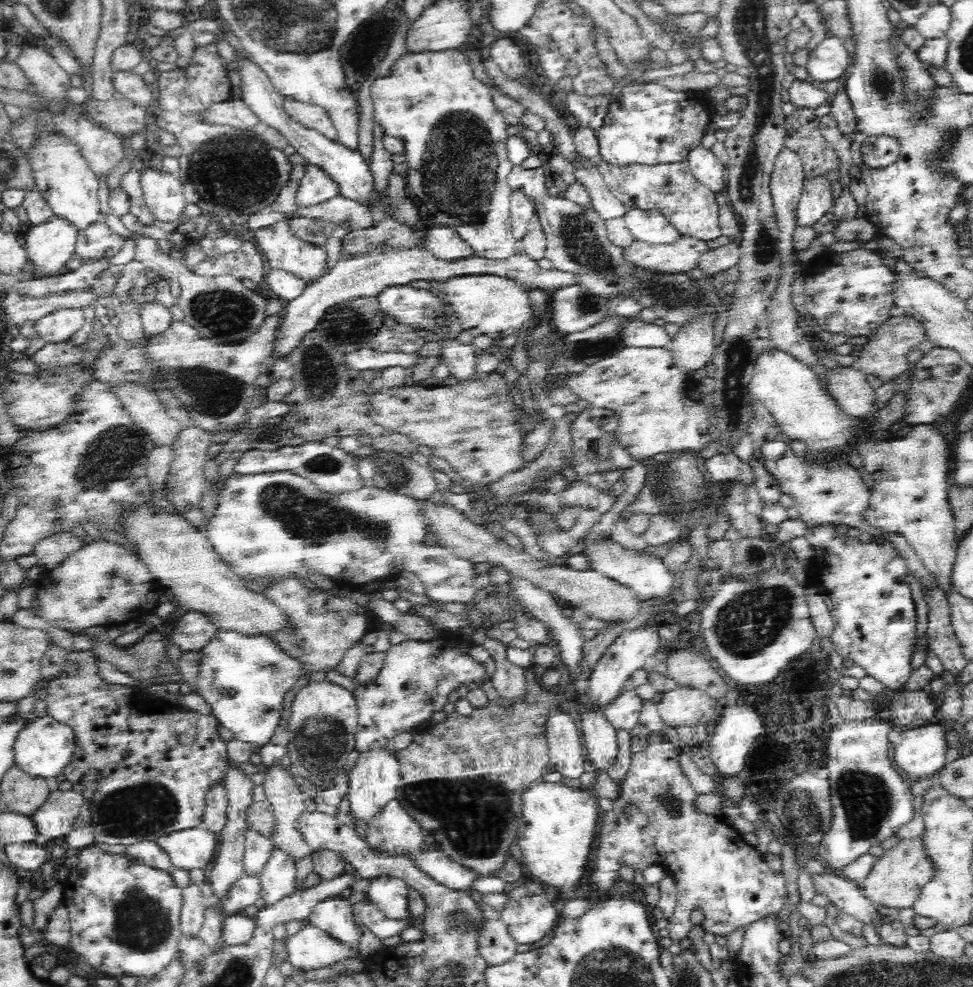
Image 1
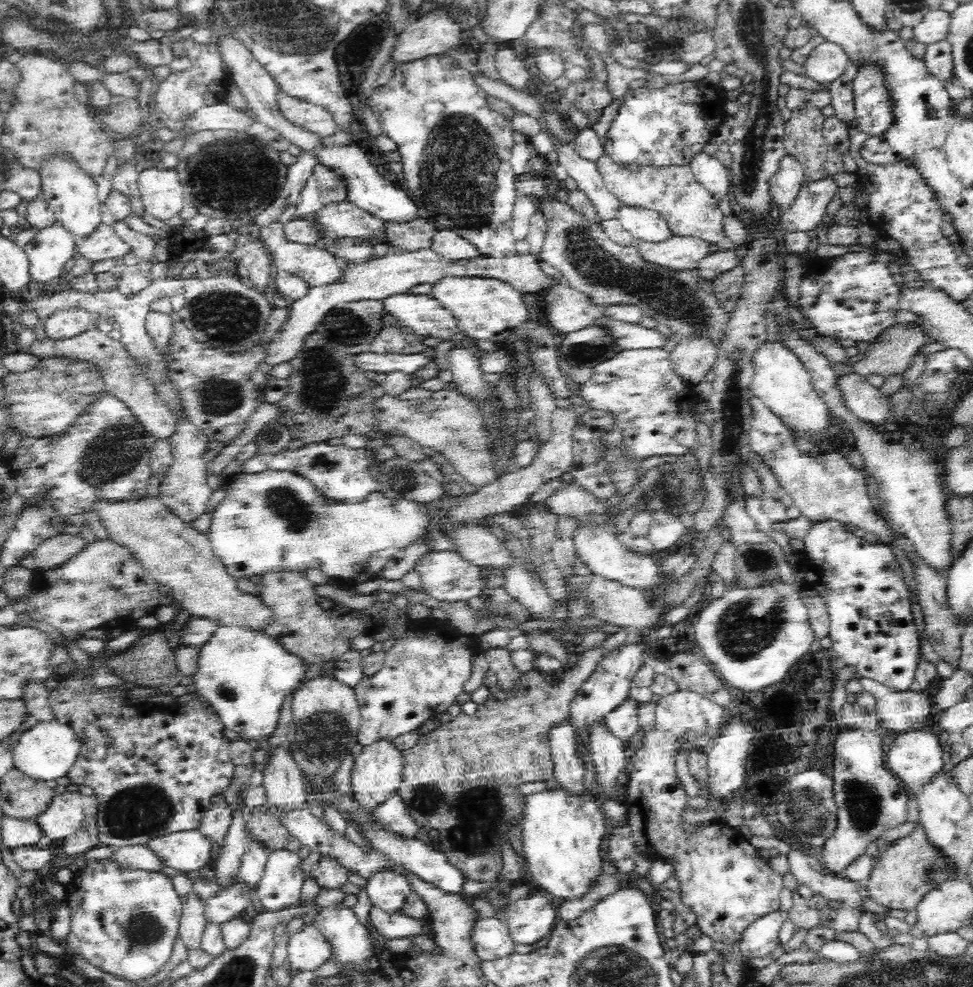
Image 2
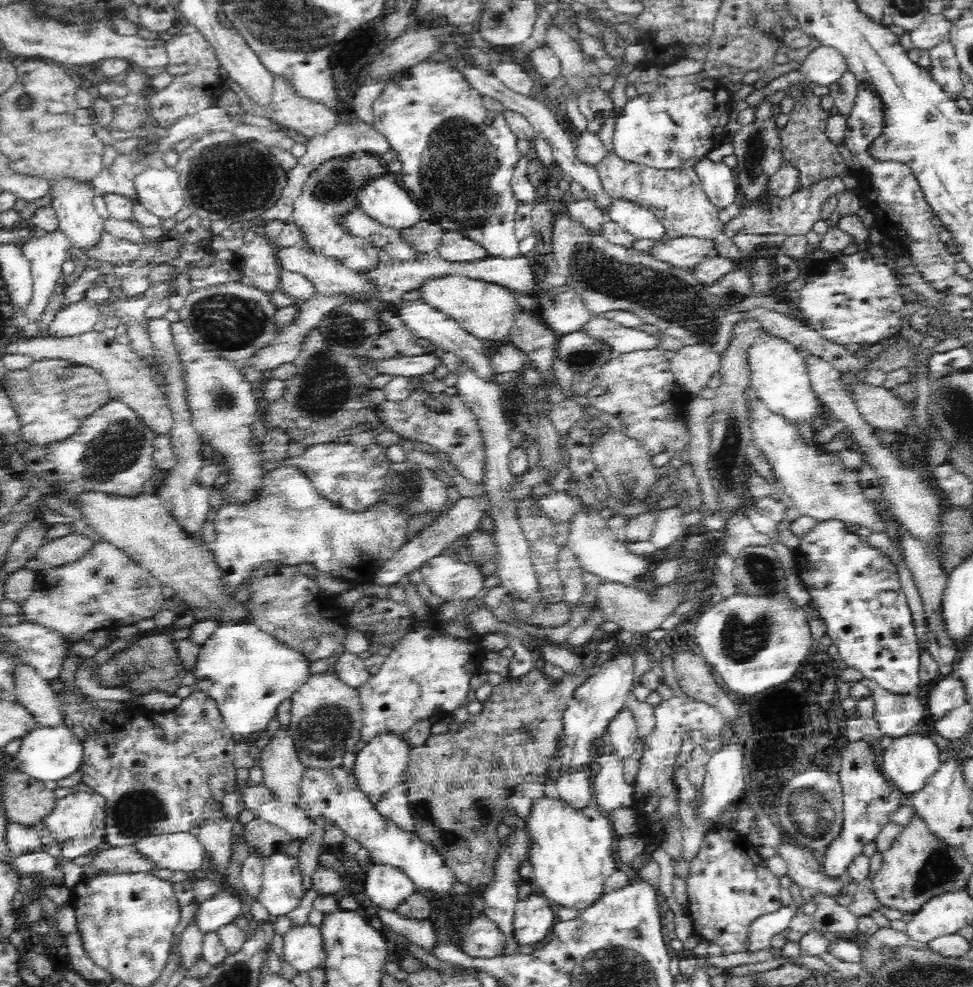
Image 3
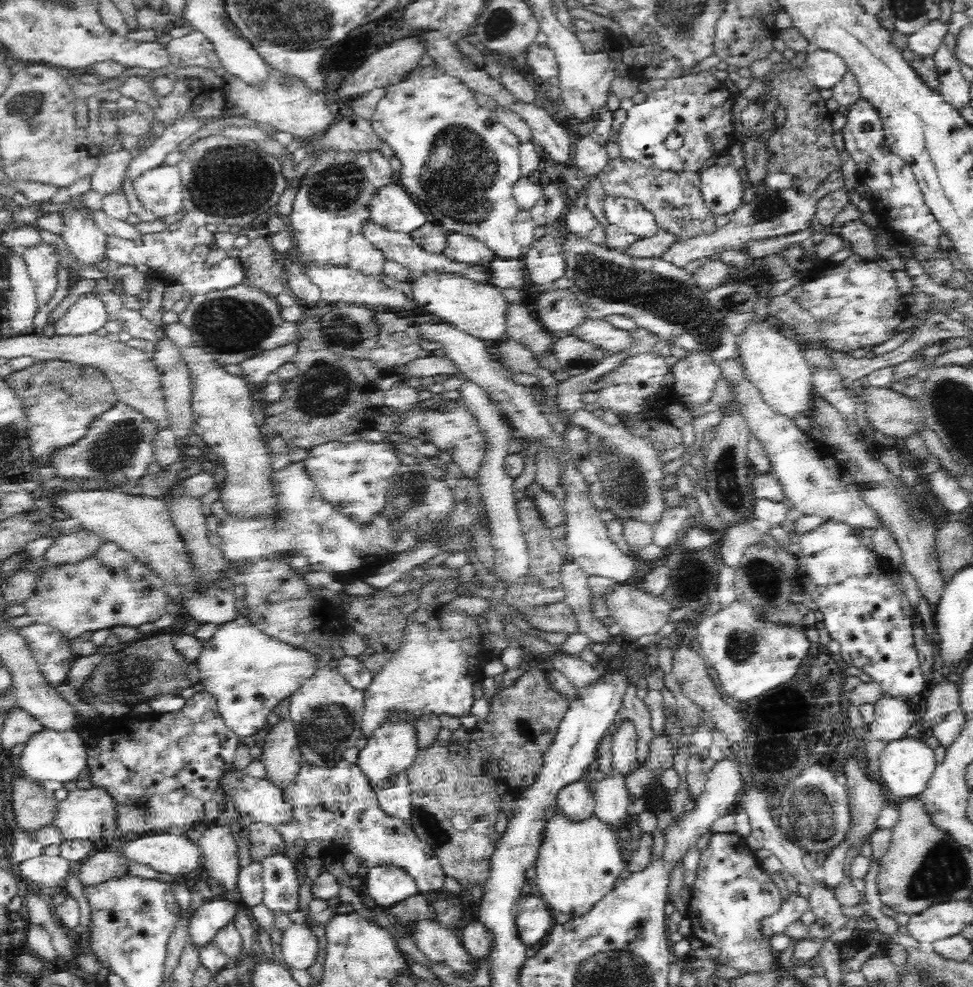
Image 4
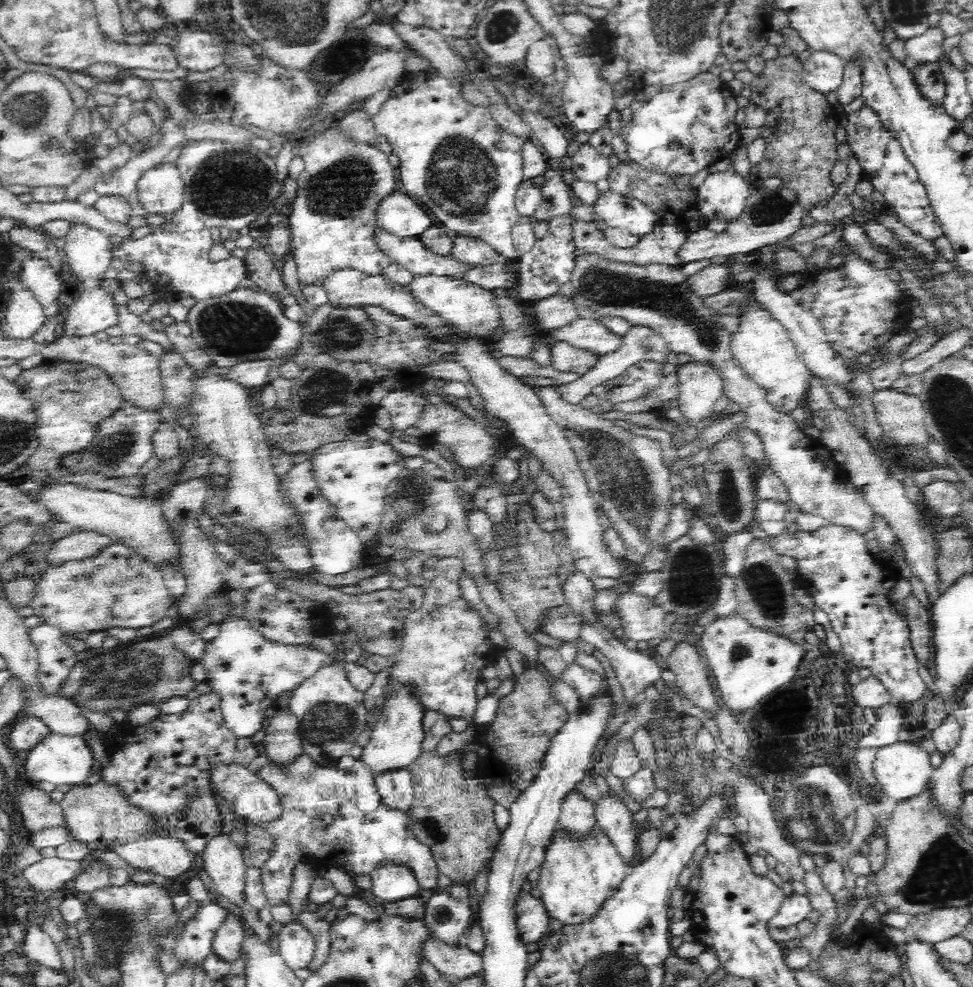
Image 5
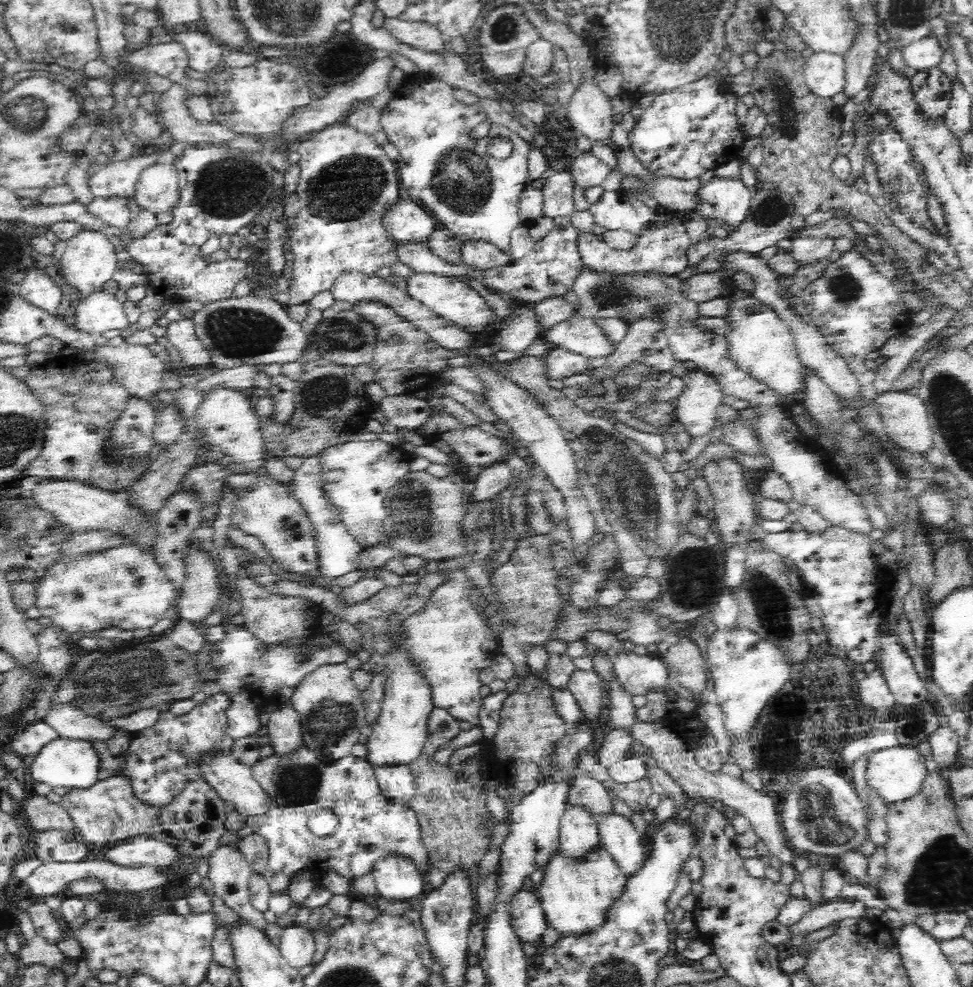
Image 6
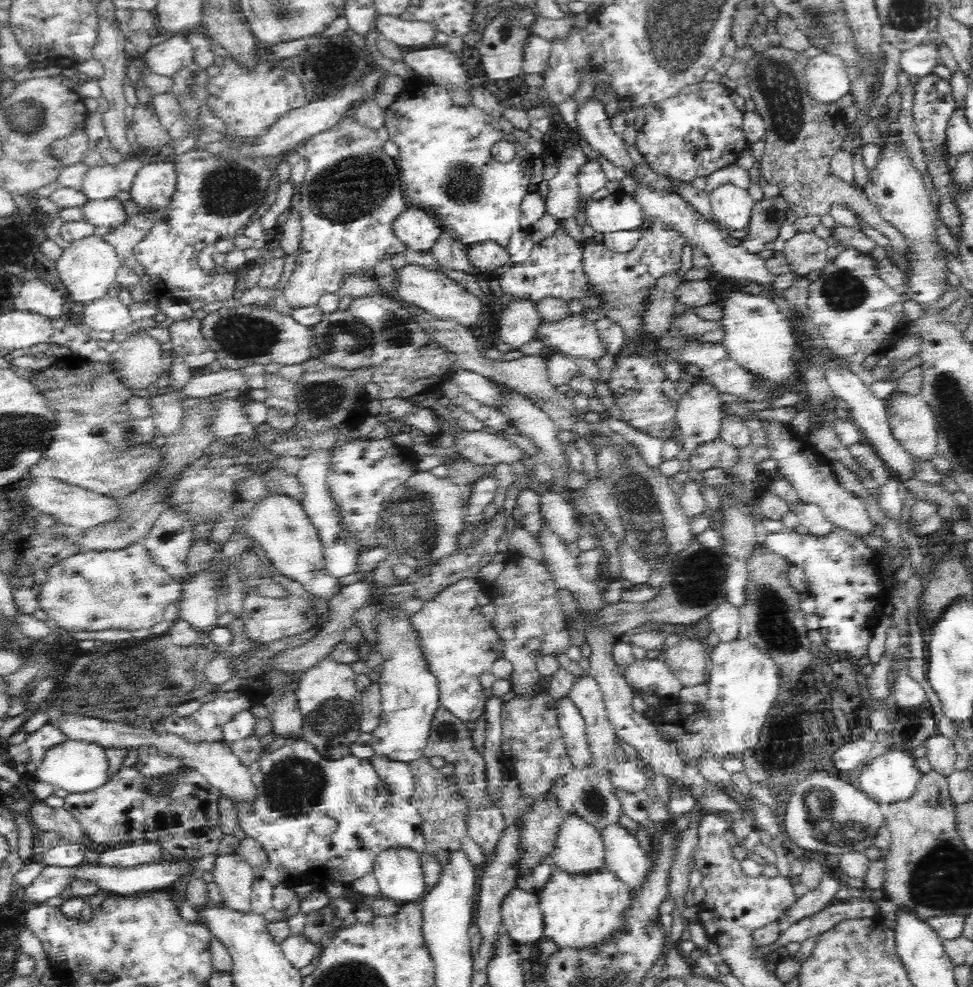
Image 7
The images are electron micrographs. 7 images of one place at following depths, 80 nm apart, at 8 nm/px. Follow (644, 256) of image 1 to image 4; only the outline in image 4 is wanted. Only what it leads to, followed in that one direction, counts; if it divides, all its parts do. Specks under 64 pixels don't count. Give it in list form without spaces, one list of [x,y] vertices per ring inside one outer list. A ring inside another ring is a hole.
[[[842,167],[835,168],[818,192],[810,196],[802,196],[794,188],[783,188],[775,191],[760,189],[754,198],[737,208],[736,214],[728,224],[714,229],[712,232],[697,234],[692,238],[680,239],[666,254],[664,260],[671,262],[678,268],[684,268],[689,262],[695,260],[709,260],[714,254],[722,254],[728,250],[743,252],[750,242],[762,242],[770,238],[788,236],[811,226],[817,202],[829,192],[841,189],[844,186],[844,172]]]

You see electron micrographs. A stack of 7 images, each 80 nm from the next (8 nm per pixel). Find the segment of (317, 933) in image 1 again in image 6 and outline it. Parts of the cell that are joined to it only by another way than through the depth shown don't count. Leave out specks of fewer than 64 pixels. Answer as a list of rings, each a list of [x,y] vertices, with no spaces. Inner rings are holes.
[[[296,924],[288,926],[283,929],[279,949],[290,965],[302,968],[312,963],[315,952],[313,932]]]

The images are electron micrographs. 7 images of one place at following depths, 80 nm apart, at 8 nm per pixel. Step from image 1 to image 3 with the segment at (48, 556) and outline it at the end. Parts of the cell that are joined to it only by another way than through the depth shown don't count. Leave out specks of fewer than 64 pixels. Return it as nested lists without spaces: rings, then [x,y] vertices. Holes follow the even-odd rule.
[[[78,533],[52,539],[43,544],[35,555],[40,573],[84,558],[84,554],[88,554],[97,542],[97,540]]]

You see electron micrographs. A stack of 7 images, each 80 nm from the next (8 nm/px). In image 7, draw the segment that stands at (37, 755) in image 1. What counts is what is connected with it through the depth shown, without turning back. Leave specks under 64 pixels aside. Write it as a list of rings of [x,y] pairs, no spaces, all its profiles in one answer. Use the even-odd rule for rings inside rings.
[[[67,739],[64,744],[50,748],[36,770],[40,782],[66,790],[72,795],[86,795],[104,787],[108,782],[109,761],[106,749],[99,744]]]

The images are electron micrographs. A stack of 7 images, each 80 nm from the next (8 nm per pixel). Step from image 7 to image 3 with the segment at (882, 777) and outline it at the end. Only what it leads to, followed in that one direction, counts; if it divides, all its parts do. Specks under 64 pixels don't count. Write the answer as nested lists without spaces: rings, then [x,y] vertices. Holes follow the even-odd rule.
[[[910,733],[895,738],[892,743],[879,751],[879,764],[884,779],[900,794],[912,794],[925,788],[941,766],[940,749],[934,744],[931,735]]]

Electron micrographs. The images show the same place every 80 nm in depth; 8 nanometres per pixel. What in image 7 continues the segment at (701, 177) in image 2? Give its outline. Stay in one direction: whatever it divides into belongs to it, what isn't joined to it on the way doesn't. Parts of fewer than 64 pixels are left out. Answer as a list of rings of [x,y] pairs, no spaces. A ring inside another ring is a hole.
[[[726,183],[714,188],[708,198],[715,220],[732,230],[748,228],[755,203],[746,189]]]

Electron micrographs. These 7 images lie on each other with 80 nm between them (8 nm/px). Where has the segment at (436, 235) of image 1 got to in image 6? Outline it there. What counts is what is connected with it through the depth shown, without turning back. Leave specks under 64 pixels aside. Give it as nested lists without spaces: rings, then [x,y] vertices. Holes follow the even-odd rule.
[[[468,240],[462,242],[462,260],[464,264],[476,270],[490,270],[496,266],[511,263],[511,256],[498,246],[483,240]]]

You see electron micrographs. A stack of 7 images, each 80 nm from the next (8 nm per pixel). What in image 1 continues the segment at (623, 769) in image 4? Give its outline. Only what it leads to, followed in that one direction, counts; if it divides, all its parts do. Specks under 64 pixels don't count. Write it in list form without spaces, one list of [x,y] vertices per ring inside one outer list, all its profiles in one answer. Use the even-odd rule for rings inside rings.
[[[624,690],[616,702],[603,709],[605,719],[614,730],[630,732],[639,723],[638,717],[642,708],[642,699],[633,690]]]

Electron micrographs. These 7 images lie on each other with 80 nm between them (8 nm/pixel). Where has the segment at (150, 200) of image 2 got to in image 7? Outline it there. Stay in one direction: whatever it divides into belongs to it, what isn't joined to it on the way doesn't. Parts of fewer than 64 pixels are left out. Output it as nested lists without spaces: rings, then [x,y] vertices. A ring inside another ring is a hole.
[[[173,160],[144,163],[133,176],[129,192],[142,208],[157,211],[172,198],[177,185],[177,170]]]

